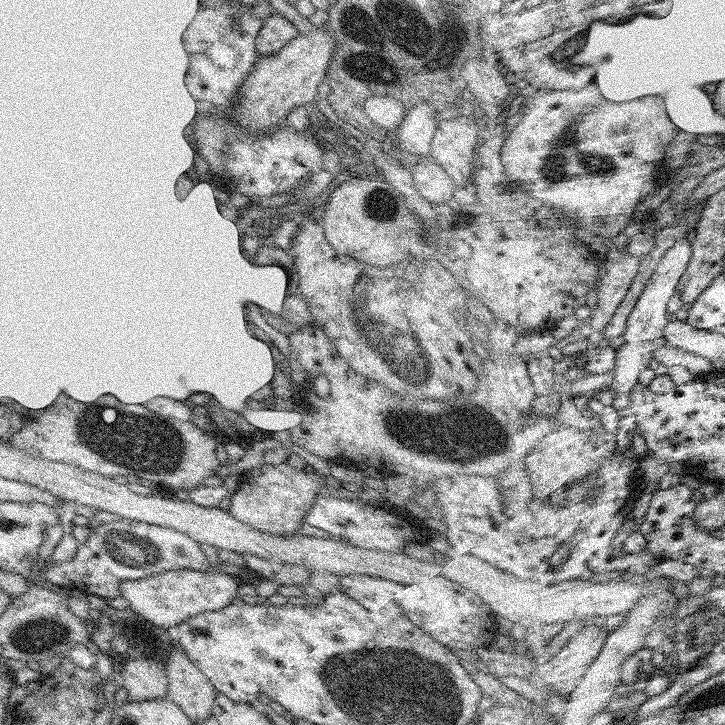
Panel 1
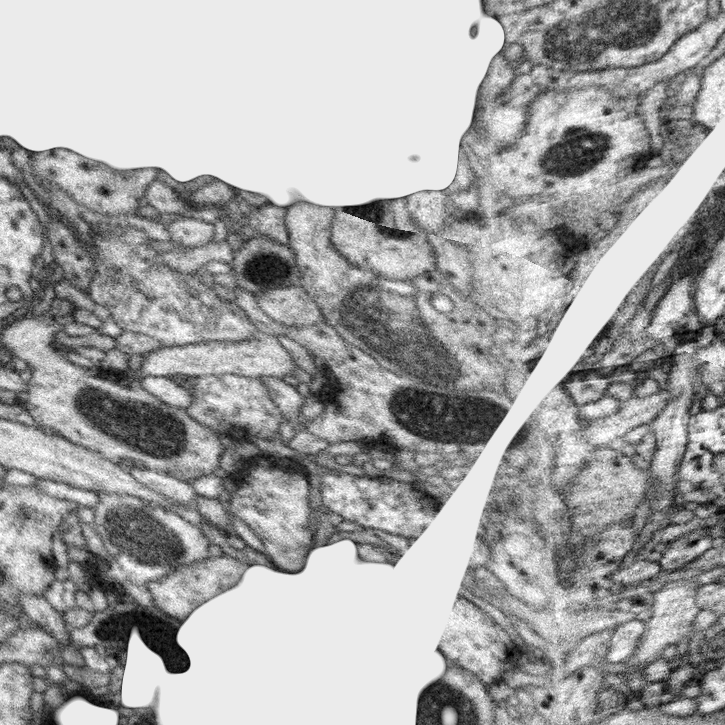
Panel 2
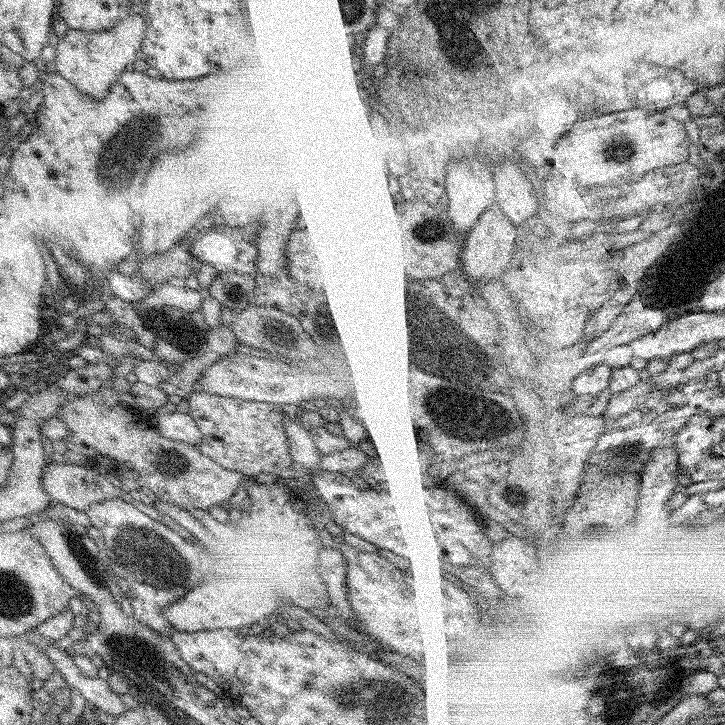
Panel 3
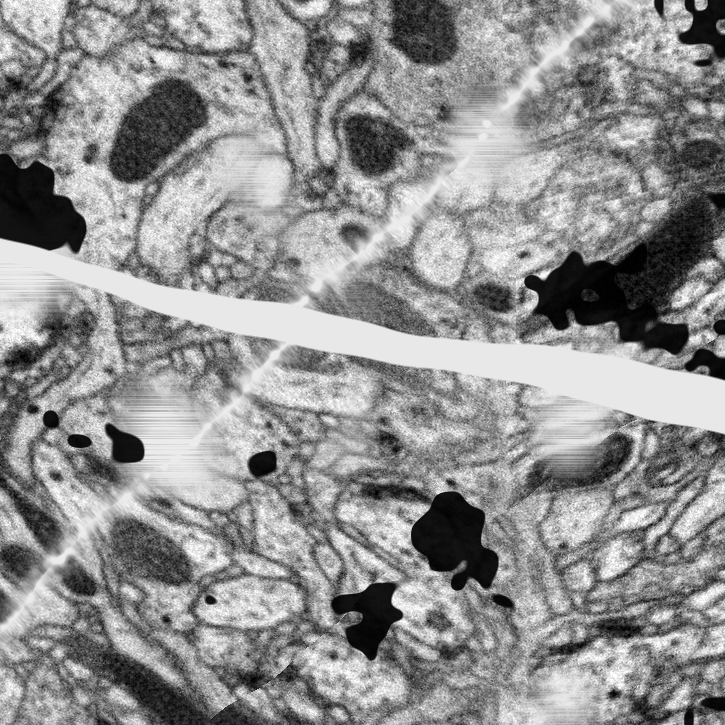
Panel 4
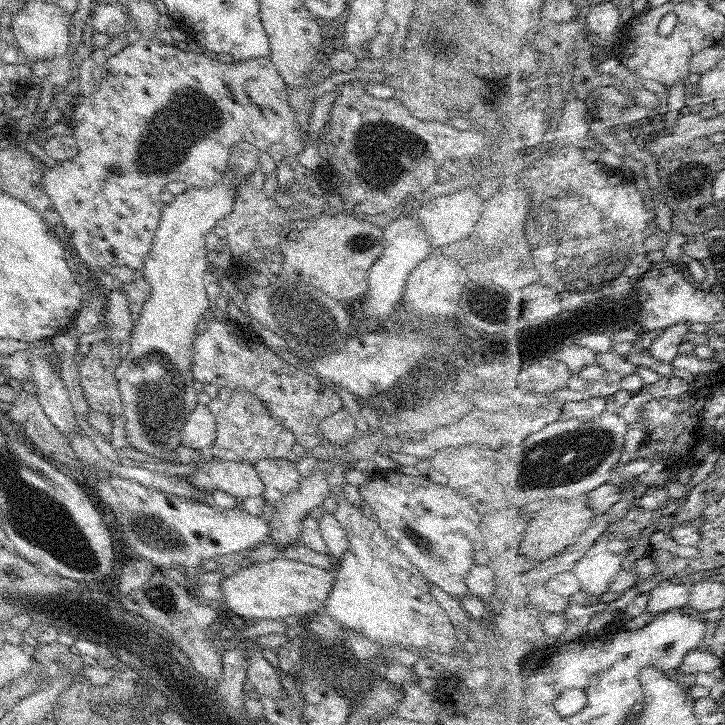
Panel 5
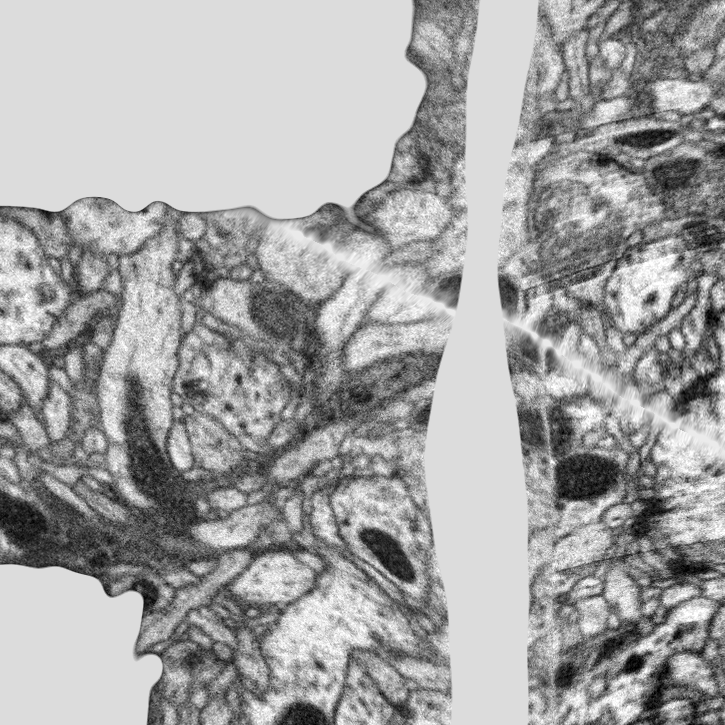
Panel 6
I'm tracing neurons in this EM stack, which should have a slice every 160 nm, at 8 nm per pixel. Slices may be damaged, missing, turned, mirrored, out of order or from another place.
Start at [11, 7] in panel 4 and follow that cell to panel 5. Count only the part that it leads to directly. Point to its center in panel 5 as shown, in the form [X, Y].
[40, 29]

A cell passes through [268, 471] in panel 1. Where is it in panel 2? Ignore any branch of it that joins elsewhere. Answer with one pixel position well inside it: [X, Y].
[272, 503]

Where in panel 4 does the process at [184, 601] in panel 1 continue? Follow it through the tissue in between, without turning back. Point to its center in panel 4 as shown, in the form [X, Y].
[243, 602]

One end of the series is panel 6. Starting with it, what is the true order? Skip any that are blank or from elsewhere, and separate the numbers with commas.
6, 5, 4, 3, 2, 1

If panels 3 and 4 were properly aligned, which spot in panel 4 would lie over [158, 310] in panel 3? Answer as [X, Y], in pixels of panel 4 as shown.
[156, 318]

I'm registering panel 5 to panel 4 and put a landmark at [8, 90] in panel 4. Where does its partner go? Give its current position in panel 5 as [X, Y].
[21, 90]

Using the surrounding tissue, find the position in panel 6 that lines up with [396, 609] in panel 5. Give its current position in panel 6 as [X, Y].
[366, 610]

